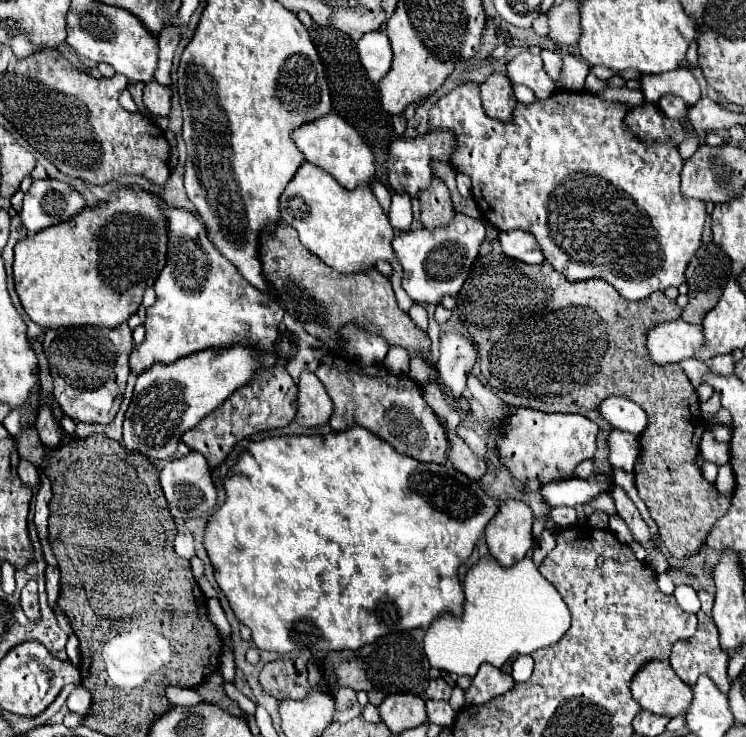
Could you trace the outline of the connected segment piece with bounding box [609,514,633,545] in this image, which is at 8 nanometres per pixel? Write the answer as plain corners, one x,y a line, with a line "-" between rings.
616,514
609,519
609,530
623,544
629,545
633,541
632,534
625,522

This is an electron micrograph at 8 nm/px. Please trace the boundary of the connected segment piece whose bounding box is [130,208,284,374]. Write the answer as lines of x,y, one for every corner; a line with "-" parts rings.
166,208
166,218
170,224
168,262
154,284
158,300
146,310
146,338
130,354
130,370
142,374
158,362
172,364
178,358
206,348
234,344
254,348
258,366
274,366
274,342
280,338
280,322
284,316
282,306
268,294
256,290
234,270
206,238
204,224
188,210

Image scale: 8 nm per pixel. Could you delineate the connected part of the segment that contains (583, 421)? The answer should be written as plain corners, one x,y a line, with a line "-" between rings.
516,408
514,414
504,420
502,428
490,430
488,434
490,434
490,440
494,440
494,444
498,446
500,462
512,472
512,476
518,482
532,482
536,478
538,482
546,484
550,480
570,478
574,468
582,460
590,460
594,456
594,452
596,452
596,432
598,432
598,426
582,414
546,414
546,412
528,410
528,408

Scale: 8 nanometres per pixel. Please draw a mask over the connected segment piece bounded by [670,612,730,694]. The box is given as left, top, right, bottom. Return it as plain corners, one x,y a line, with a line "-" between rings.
698,612
698,630
692,638
688,640
678,640
672,646
672,654
670,654
670,664
674,668
674,672
680,676
682,682
686,682
688,686
694,686
694,682
698,680
700,674
706,674
714,680
714,684
726,694
730,690
730,680
728,680
728,654
726,650
722,650
720,642
718,642
718,630
712,622
710,616
706,616
704,612

